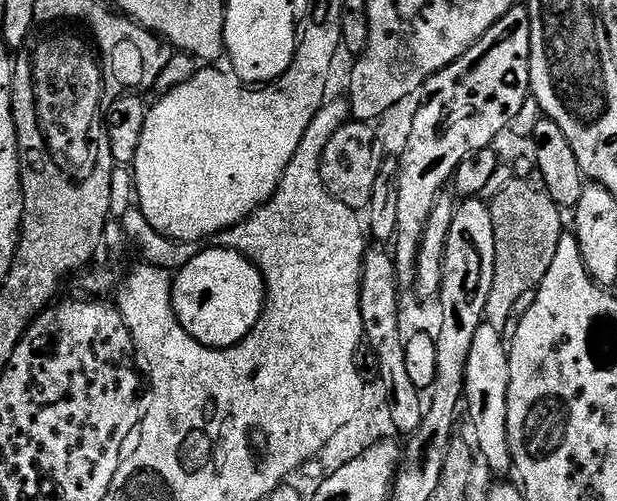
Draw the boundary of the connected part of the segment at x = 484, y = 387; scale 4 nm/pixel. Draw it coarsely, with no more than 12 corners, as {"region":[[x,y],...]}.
{"region":[[482,324],[467,355],[464,412],[476,452],[513,469],[507,435],[509,350]]}

